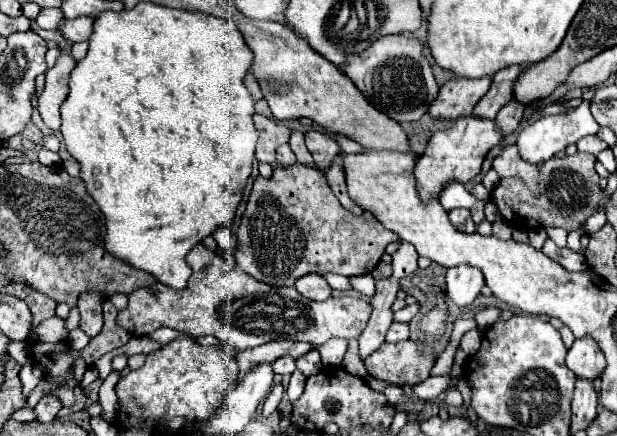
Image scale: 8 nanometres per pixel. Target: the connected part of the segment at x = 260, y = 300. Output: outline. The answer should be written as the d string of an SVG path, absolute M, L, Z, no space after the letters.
M197 245L187 261L193 269L187 291L175 291L167 285L153 285L129 295L129 307L119 313L119 325L135 337L145 337L159 327L171 327L191 337L213 335L231 345L237 353L269 343L273 339L307 341L315 347L331 337L359 339L365 329L371 305L359 297L331 297L327 301L311 301L291 289L275 289L231 269L229 261L217 253Z

